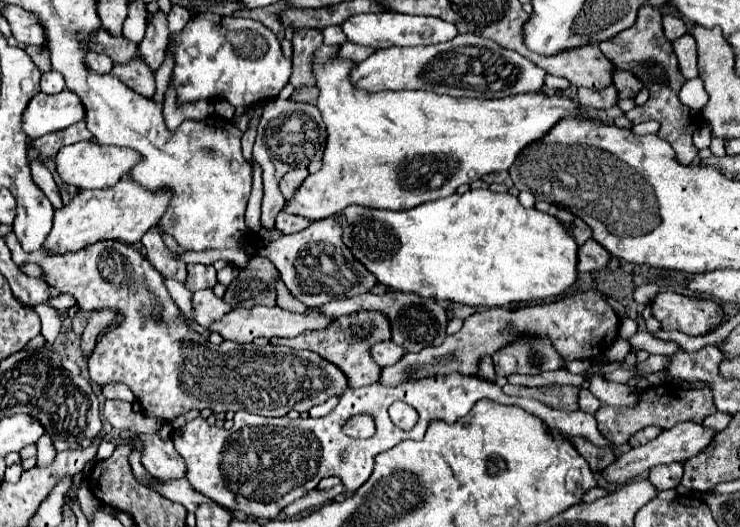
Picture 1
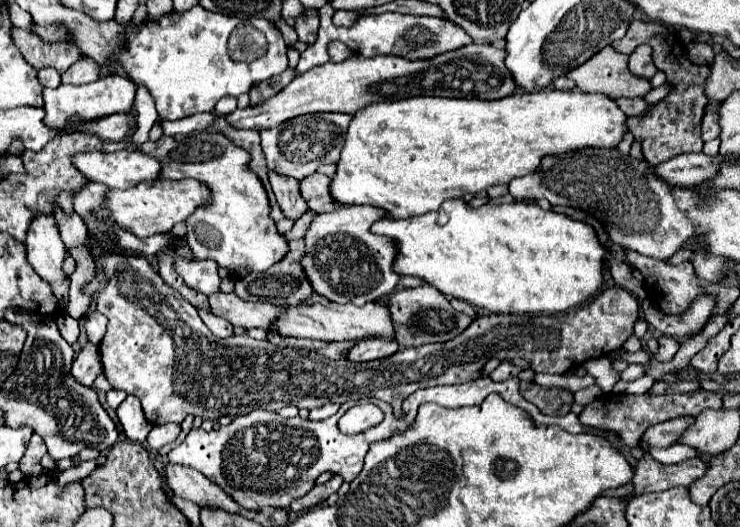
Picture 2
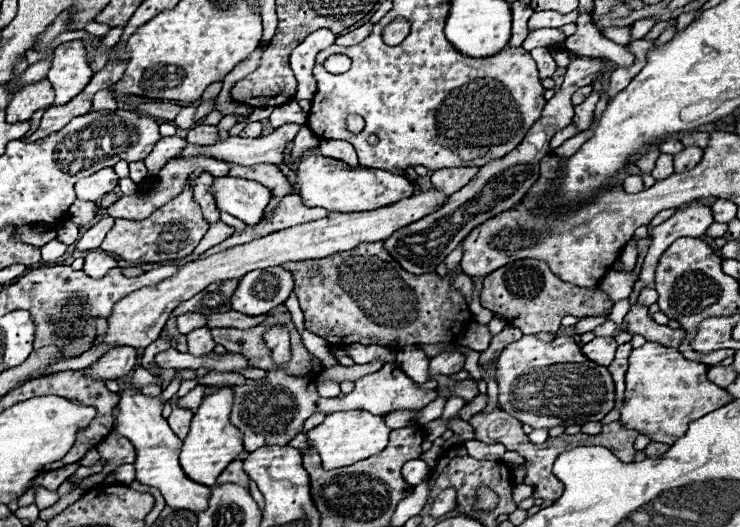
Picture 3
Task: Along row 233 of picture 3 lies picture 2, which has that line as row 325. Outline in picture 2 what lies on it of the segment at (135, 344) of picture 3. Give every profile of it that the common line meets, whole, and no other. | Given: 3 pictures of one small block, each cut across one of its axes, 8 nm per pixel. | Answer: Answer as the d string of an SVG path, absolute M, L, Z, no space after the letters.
M368 302L364 306L354 304L314 304L306 308L288 308L284 316L280 316L272 330L280 332L282 336L296 336L296 338L312 338L324 342L340 342L340 340L364 340L364 338L382 338L394 340L396 332L392 326L392 314L384 302Z

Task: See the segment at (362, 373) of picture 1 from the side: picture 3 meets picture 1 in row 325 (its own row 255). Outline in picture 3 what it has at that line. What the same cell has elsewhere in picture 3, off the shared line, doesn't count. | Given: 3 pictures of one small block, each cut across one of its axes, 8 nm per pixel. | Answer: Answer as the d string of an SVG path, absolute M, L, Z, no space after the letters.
M364 242L352 252L336 252L322 260L304 260L296 264L286 264L286 270L292 270L294 276L294 294L300 300L300 308L304 312L306 330L322 336L330 344L380 344L388 348L404 348L412 344L438 344L438 342L456 342L464 332L468 320L472 320L472 312L466 304L466 298L452 288L452 278L462 274L462 268L456 266L452 274L438 276L436 272L428 272L424 276L408 274L388 252L384 250L384 242Z

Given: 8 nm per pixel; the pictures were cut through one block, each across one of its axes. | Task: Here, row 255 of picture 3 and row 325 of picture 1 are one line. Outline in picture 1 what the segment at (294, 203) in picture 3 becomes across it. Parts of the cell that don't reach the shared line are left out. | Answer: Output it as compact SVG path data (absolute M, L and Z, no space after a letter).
M212 290L194 292L192 304L196 308L196 320L204 328L212 328L212 324L218 322L220 316L226 316L232 310L232 306L226 300L218 298Z

